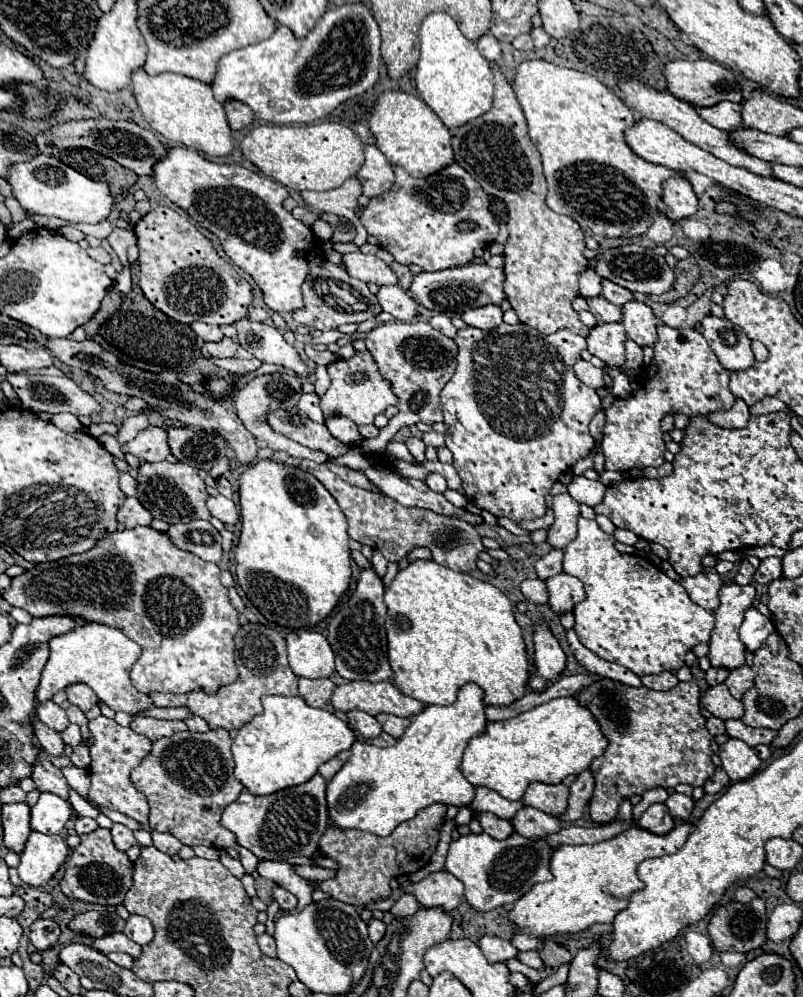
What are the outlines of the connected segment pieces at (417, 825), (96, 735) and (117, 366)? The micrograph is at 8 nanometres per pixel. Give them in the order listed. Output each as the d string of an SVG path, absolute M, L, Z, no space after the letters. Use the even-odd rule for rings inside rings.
M433 803L421 809L413 819L401 823L389 837L329 825L325 835L319 839L319 851L323 857L337 861L339 869L333 879L315 881L315 889L343 903L351 903L355 907L365 907L373 901L387 899L391 895L389 881L393 877L415 873L429 863L439 843L439 831L441 825L445 823L445 813L447 813L445 803Z
M95 717L89 721L89 731L91 731L91 765L89 765L89 775L91 775L91 789L87 795L87 801L95 807L107 807L111 811L119 811L127 817L133 817L135 821L141 823L143 829L149 829L149 803L147 797L133 787L129 773L149 755L151 751L151 741L145 735L135 733L131 727L121 727L115 719L109 717Z
M69 337L49 339L47 341L47 349L51 349L51 353L57 359L61 359L65 365L69 365L71 369L83 369L89 375L97 377L105 385L105 389L109 389L113 393L129 395L129 397L141 397L147 403L147 407L155 409L161 417L167 417L169 421L177 421L177 423L183 423L185 427L203 429L203 431L211 431L211 433L219 435L221 439L225 439L227 445L231 445L235 449L235 455L237 455L237 459L243 465L255 461L255 457L257 457L257 441L245 429L245 425L239 421L237 413L233 409L225 409L221 403L213 401L211 397L193 391L187 383L183 383L179 379L177 373L173 373L173 371L151 373L151 371L143 371L139 367L133 367L133 365L117 359L115 353L107 351L105 347L101 347L93 339L85 339L81 343L73 341Z

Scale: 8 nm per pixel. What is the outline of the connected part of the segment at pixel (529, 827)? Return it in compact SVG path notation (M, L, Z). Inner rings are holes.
M521 807L515 817L511 819L511 825L515 829L515 833L523 835L523 837L547 837L551 833L557 833L561 829L561 821L535 809L535 807Z

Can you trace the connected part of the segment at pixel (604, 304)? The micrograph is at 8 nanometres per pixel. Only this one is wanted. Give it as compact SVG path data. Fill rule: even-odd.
M585 297L589 303L589 311L597 317L601 323L617 323L621 321L621 309L613 303L609 303L605 297Z

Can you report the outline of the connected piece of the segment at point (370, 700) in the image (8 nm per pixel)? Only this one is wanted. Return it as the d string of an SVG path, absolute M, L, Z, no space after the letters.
M351 681L339 685L331 697L331 705L343 713L361 709L371 715L391 713L397 717L415 717L425 709L423 703L403 695L391 681Z

